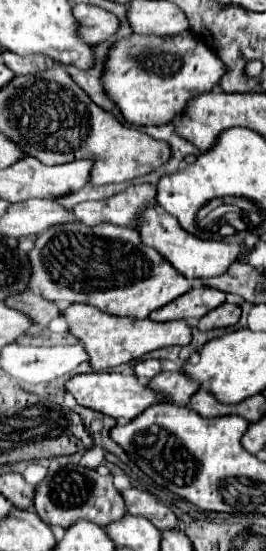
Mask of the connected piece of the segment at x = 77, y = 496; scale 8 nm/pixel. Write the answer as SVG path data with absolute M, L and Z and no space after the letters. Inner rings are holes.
M64 465L54 475L48 473L44 481L36 487L34 509L42 521L48 525L58 525L62 529L72 527L78 519L92 521L106 529L110 523L120 521L126 515L126 505L120 491L112 483L110 473L100 473L80 465Z

